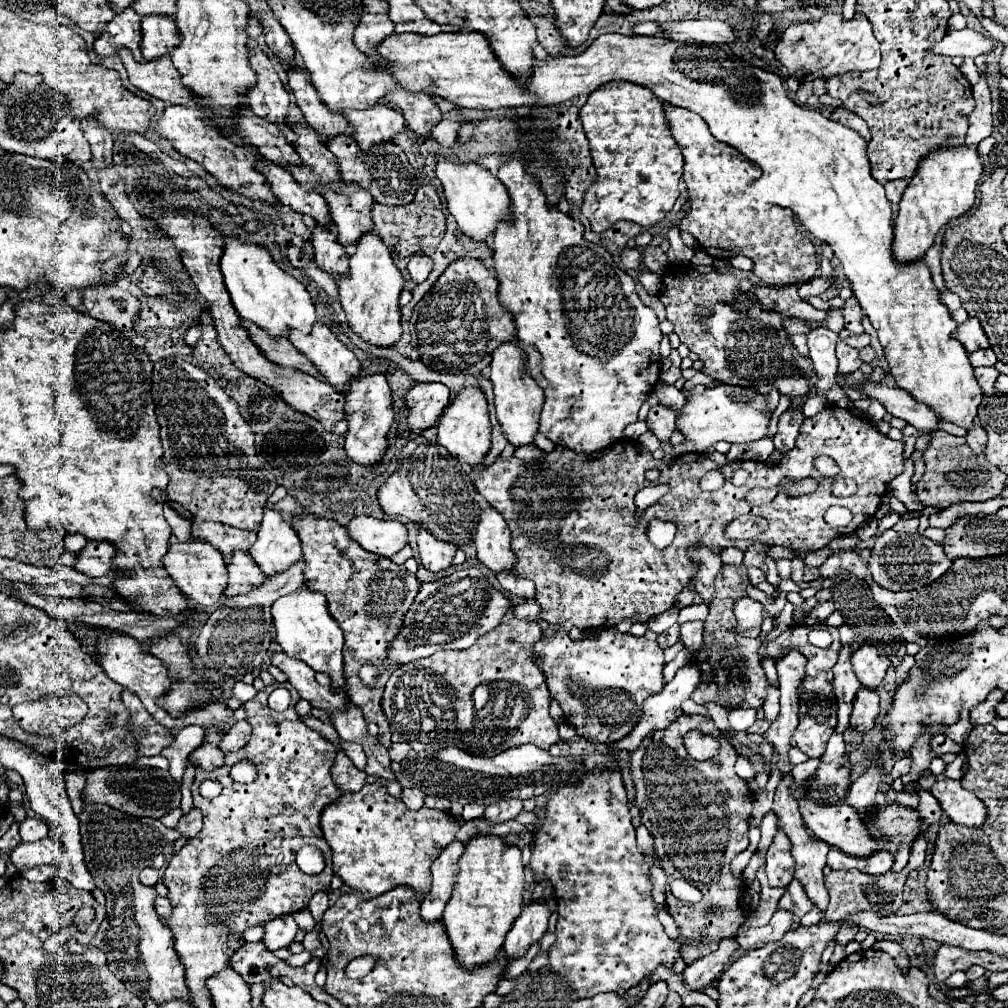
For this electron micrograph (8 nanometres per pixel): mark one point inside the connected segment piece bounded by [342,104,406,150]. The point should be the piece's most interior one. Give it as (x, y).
(380, 123)

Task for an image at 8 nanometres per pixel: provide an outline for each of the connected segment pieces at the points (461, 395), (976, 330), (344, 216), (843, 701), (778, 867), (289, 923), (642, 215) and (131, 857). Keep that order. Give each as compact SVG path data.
M468 386L460 390L438 418L438 444L442 444L448 454L456 456L462 464L476 466L482 462L482 458L490 450L490 432L492 426L488 420L488 402L478 386Z
M968 318L964 324L960 324L952 336L966 348L968 354L972 354L980 348L990 348L988 338L976 318Z
M340 182L336 192L328 184L322 184L320 194L328 202L332 226L342 244L354 244L358 236L362 236L362 232L374 230L370 220L370 208L374 200L364 188L360 188L358 184Z
M838 626L840 632L840 640L842 640L842 648L838 652L838 662L834 666L834 694L836 694L836 704L838 704L838 726L836 732L844 732L850 722L850 712L852 712L852 700L856 696L856 692L860 690L860 680L852 670L850 664L850 656L852 656L852 640L854 640L854 632L850 630L850 626Z
M778 830L766 854L768 882L774 888L784 888L786 884L790 884L794 876L794 858L790 854L790 846L792 846L790 840L784 836L782 830Z
M292 914L274 918L274 920L266 922L264 928L266 928L266 934L264 934L262 942L270 950L278 950L278 948L290 946L294 942L294 938L296 938L296 932L298 932L298 926L296 926Z
M614 80L588 96L580 120L598 172L582 204L592 232L602 234L618 220L630 220L644 228L662 222L680 194L678 184L684 170L684 156L670 136L662 102L644 86Z
M84 804L78 818L88 870L96 886L106 894L106 918L92 944L104 950L110 970L136 996L150 996L156 1004L174 998L188 1000L184 966L174 950L172 930L156 914L154 902L158 892L154 886L144 886L138 880L140 870L150 866L152 858L182 834L176 828L166 828L160 820L138 820L106 804Z

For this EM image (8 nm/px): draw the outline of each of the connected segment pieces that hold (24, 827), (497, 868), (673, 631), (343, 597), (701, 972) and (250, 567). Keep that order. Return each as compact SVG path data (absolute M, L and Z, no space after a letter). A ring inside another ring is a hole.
M26 818L20 824L20 838L22 842L36 842L42 840L44 836L48 836L48 828L46 822L40 818Z
M488 834L468 840L458 860L456 884L444 910L444 926L458 960L466 968L486 964L498 956L510 924L520 916L524 900L524 866L520 848Z
M674 624L670 630L658 634L658 644L660 644L660 648L668 648L668 646L676 644L678 638L680 638L680 624Z
M298 516L298 520L294 520L292 526L302 540L306 560L304 582L310 590L318 590L326 596L328 610L344 632L344 676L348 698L354 706L362 710L366 722L378 724L378 740L380 744L390 748L392 734L388 720L382 712L382 692L398 664L386 666L386 660L390 644L400 634L404 616L414 604L414 598L420 590L420 582L412 572L408 572L404 566L394 564L390 558L366 552L360 544L356 544L356 540L350 540L350 536L346 536L346 528L340 526L336 520ZM364 664L372 664L382 670L376 676L374 686L366 686L358 676Z
M736 936L722 938L718 944L718 950L702 956L700 960L694 960L690 966L686 966L682 978L688 984L690 990L702 990L706 984L710 984L726 966L730 956L738 950Z
M234 552L234 558L228 564L228 586L224 590L226 596L248 594L254 588L262 586L266 576L258 568L258 564L250 558L248 552Z

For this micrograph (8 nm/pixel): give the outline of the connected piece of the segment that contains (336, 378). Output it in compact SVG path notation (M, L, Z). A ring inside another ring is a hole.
M316 322L310 334L292 328L288 338L312 364L316 364L336 390L348 390L350 378L360 374L360 362L354 352L348 350L326 324Z

